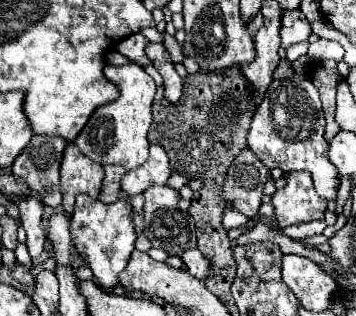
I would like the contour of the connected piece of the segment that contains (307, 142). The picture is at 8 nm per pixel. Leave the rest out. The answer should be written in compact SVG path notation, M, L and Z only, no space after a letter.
M294 73L288 79L274 79L270 83L262 105L258 105L254 113L248 131L248 147L268 169L280 167L284 173L310 171L318 195L324 199L336 199L340 179L328 159L328 141L324 139L324 111L318 89L308 75Z

